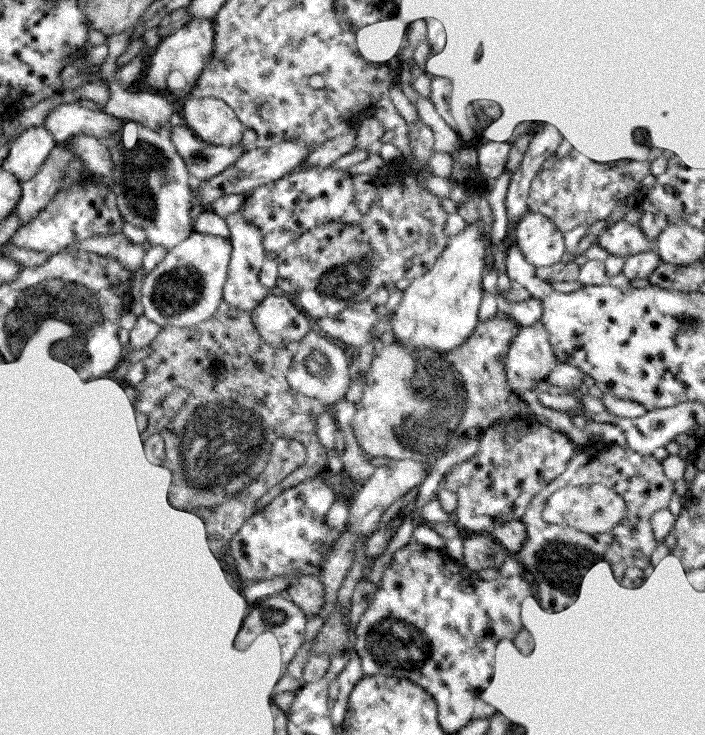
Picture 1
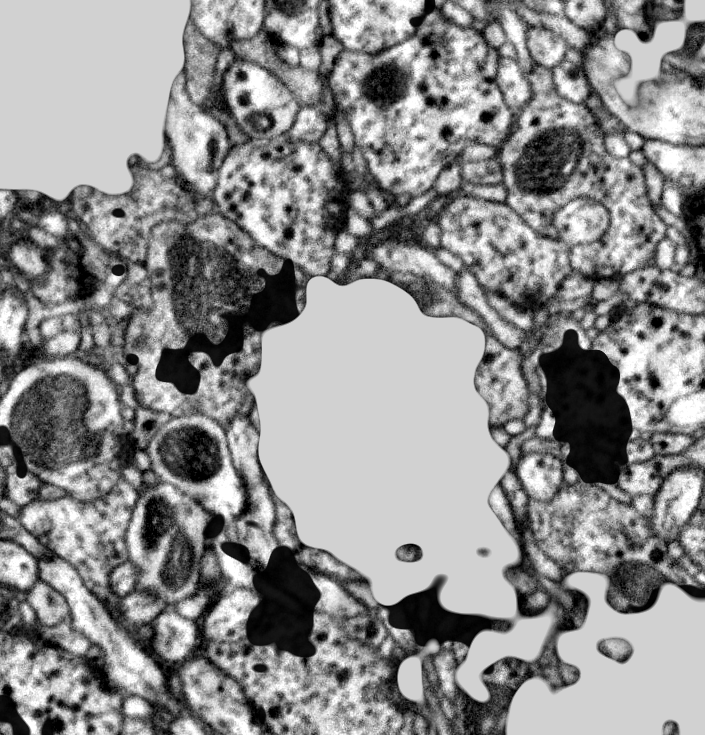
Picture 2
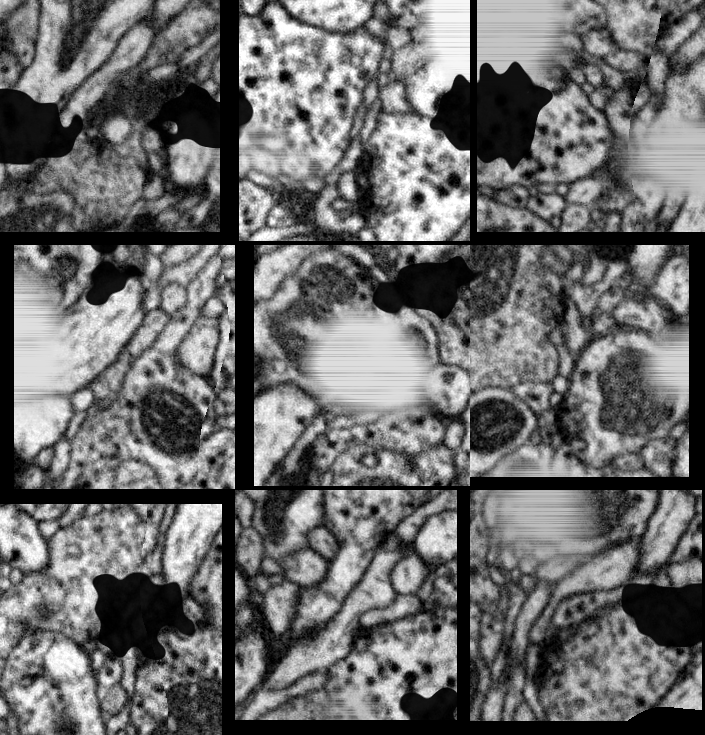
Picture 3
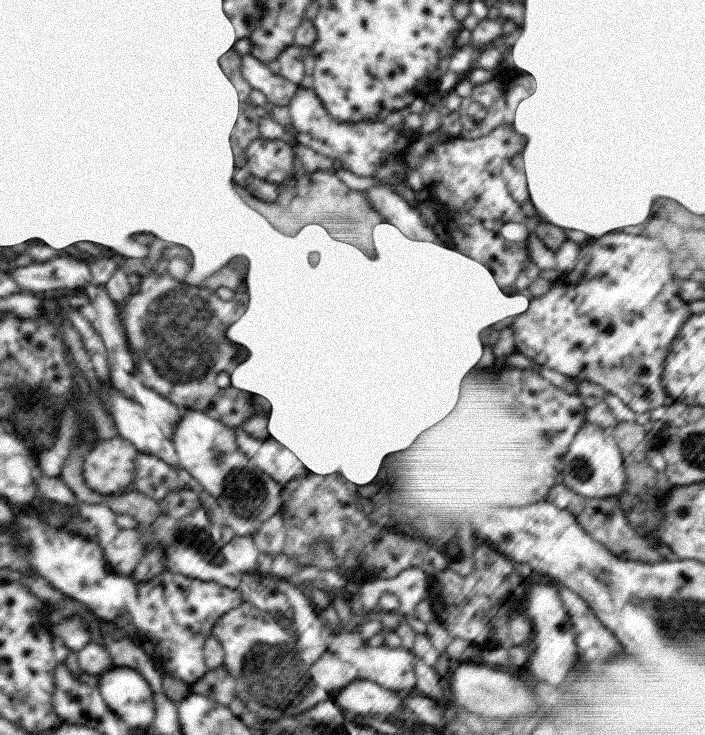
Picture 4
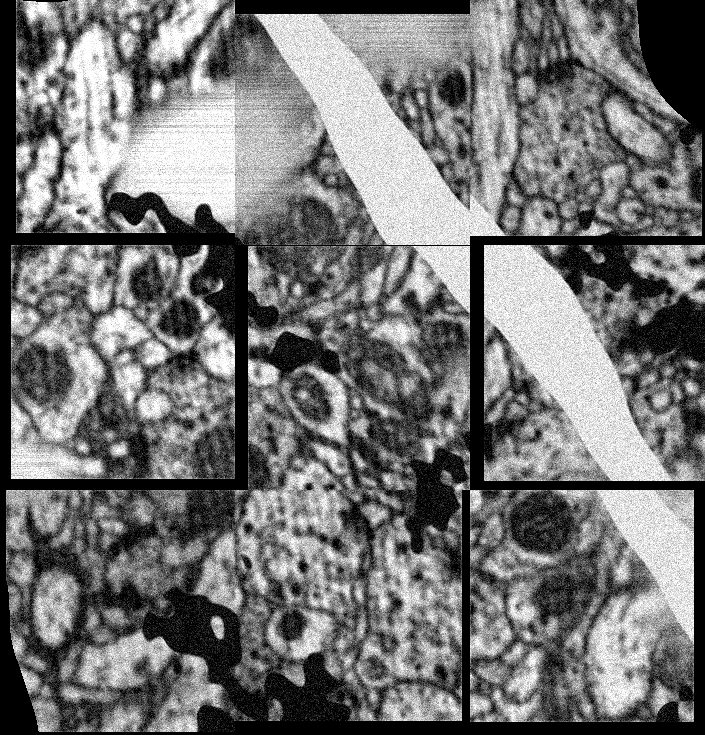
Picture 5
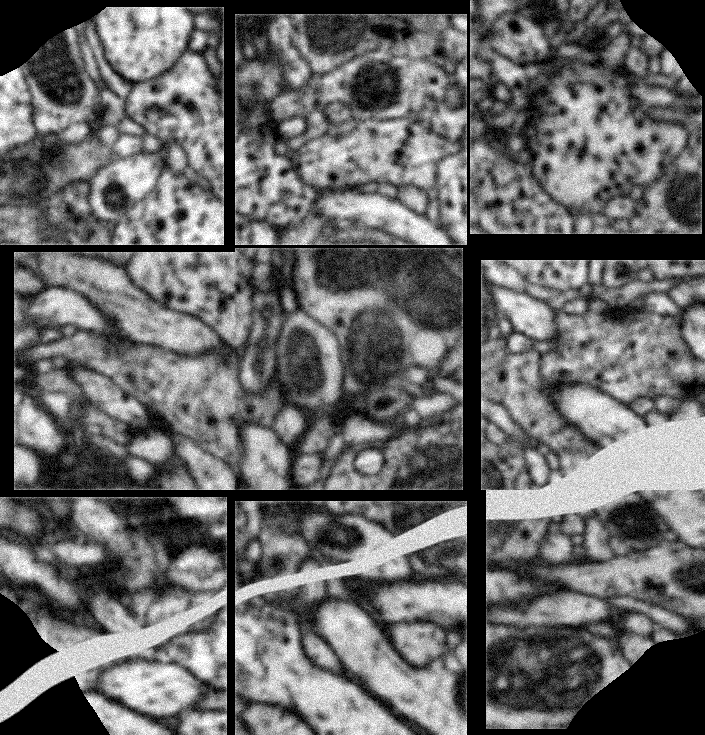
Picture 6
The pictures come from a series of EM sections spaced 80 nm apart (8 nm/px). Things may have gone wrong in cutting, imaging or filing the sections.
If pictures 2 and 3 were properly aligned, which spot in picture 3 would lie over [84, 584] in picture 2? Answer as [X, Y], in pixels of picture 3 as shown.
[372, 555]

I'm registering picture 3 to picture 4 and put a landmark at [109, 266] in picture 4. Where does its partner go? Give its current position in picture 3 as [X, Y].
[525, 581]

